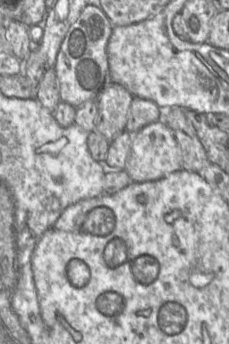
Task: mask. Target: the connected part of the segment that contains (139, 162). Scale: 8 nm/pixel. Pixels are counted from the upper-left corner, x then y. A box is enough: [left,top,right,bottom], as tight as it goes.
[125,121,182,182]

